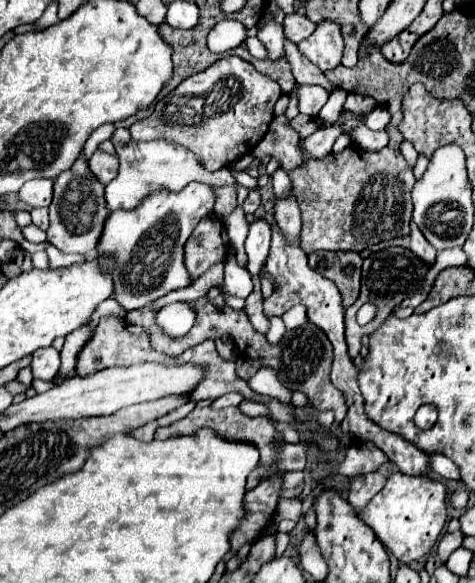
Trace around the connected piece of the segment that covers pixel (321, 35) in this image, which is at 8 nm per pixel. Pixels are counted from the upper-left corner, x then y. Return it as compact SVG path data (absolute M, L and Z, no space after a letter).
M321 21L317 29L299 45L299 51L321 71L335 69L343 59L343 35L335 21Z

